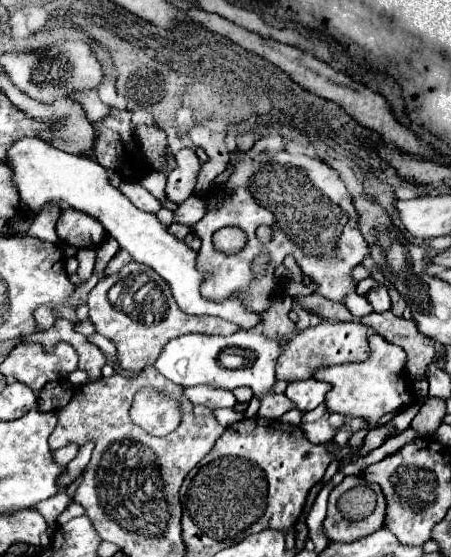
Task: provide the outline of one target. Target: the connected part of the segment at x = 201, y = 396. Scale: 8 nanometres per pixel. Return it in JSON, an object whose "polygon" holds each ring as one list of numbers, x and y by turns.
{"polygon":[[199,385,186,390,186,396,194,402,194,404,204,404,210,410,216,408,234,408,236,406,236,398,230,390,224,388,214,388,209,385]]}

